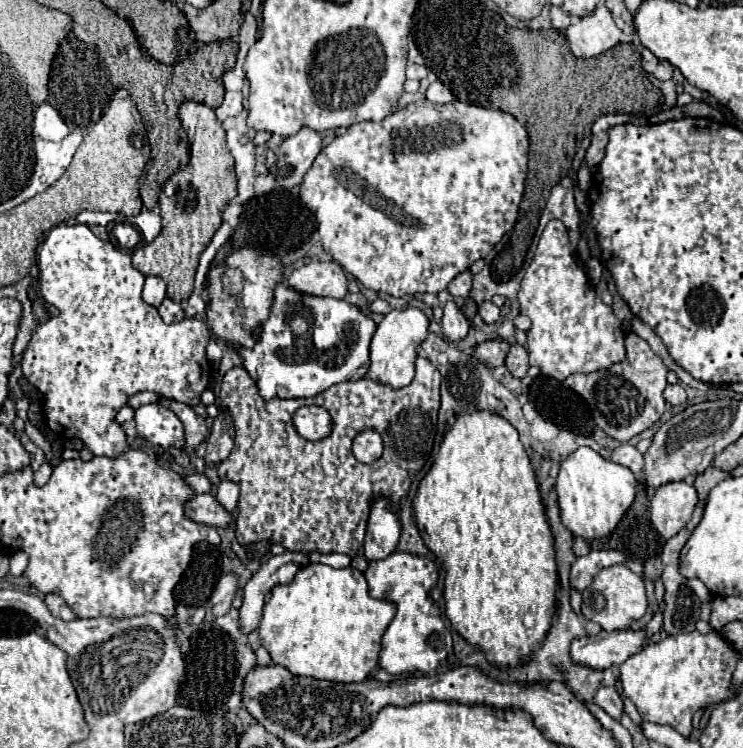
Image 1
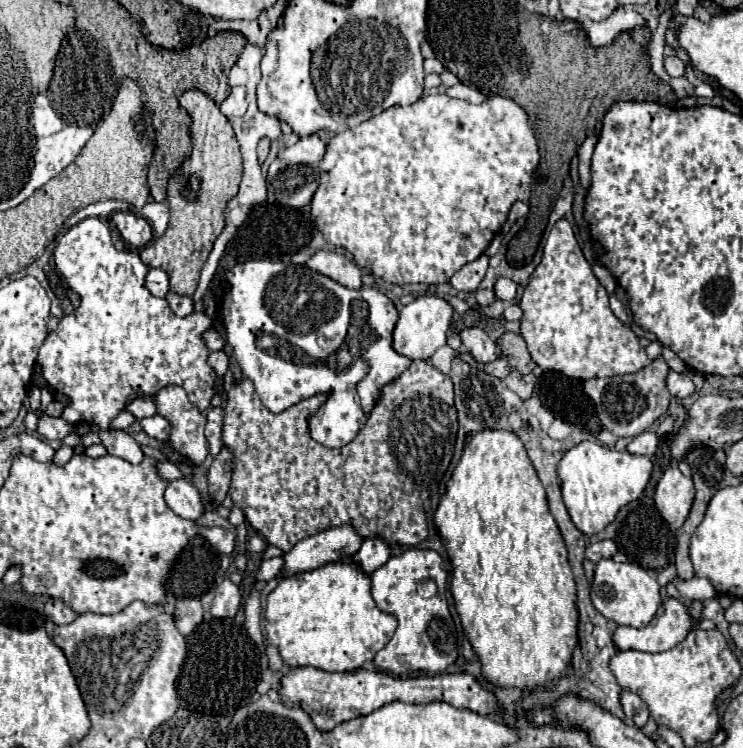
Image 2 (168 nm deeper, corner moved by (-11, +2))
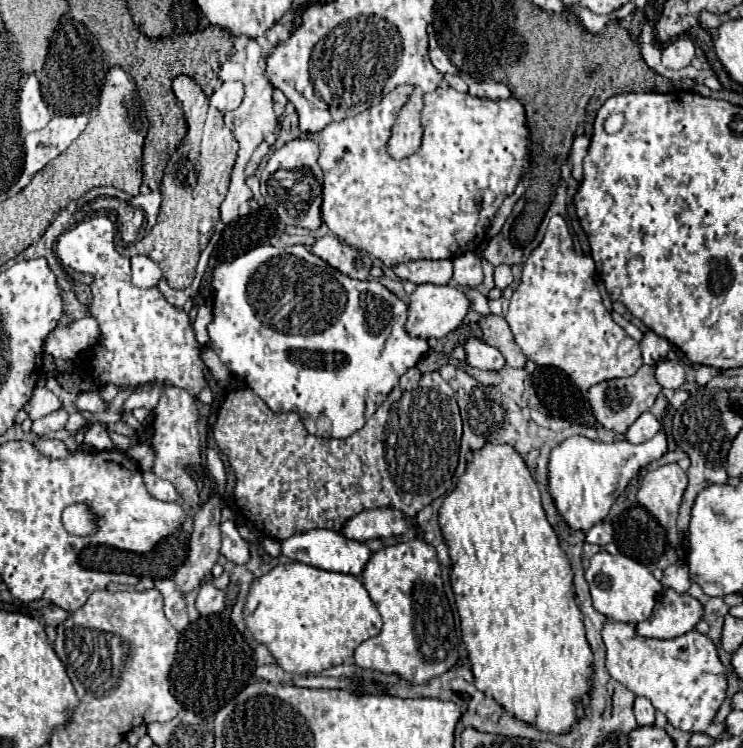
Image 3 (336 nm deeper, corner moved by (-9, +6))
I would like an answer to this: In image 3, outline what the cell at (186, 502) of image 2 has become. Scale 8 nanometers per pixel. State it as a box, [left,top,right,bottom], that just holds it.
[144,472,180,502]

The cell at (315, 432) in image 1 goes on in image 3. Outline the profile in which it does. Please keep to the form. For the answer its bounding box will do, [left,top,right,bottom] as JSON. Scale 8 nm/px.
[208,244,428,439]

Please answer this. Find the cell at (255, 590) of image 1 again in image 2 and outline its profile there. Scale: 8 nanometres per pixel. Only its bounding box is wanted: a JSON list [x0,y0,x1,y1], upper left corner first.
[284,524,364,576]

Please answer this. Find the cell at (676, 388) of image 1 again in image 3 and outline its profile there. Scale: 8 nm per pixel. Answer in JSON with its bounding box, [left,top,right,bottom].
[656,360,686,390]

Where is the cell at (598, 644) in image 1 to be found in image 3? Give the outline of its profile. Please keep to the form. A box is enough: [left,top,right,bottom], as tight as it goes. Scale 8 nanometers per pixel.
[636,590,702,638]

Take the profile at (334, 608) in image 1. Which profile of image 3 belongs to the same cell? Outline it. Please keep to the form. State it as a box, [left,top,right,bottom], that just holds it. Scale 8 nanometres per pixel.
[244,562,382,674]

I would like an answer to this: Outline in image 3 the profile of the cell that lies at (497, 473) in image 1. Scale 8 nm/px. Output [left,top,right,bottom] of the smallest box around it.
[438,442,592,732]

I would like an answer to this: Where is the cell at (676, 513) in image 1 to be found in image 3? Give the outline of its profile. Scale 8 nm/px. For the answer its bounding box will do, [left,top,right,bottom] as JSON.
[636,464,688,532]

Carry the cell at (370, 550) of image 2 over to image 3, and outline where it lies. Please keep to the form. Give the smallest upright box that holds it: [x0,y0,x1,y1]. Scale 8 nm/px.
[280,530,372,576]

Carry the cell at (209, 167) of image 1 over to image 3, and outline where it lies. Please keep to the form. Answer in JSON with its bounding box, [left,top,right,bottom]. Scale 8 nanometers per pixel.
[130,76,238,290]

